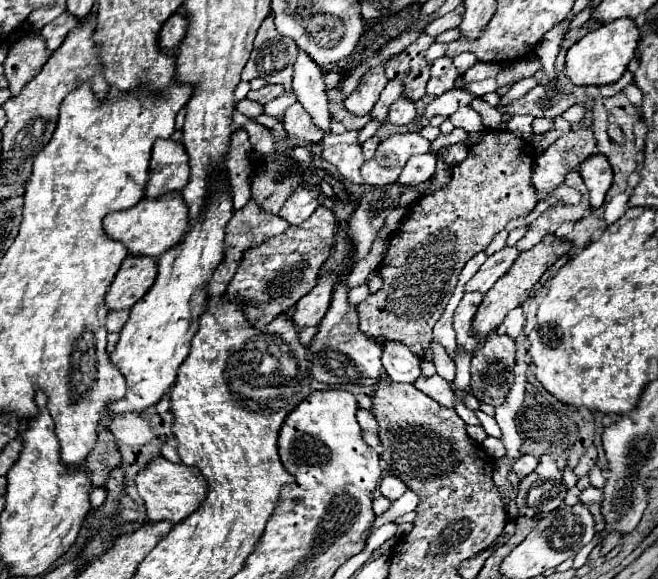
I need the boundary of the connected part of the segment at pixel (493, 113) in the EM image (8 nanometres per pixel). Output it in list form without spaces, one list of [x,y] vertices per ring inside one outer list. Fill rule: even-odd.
[[[475,98],[475,100],[471,102],[471,108],[481,114],[483,124],[485,124],[487,130],[499,130],[499,126],[503,124],[503,112],[499,112],[499,108],[489,106],[489,104],[483,102],[481,98]]]

